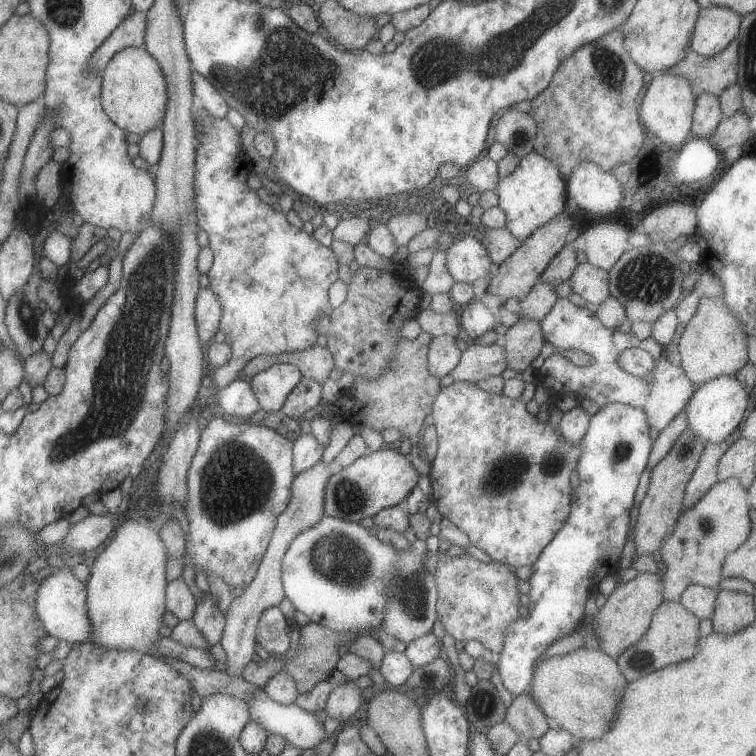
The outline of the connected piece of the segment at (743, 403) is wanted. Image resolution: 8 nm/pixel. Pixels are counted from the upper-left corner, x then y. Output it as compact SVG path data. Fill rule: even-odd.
M734 374L716 376L702 383L698 390L693 391L692 398L686 407L688 428L697 437L704 438L707 444L720 444L724 438L737 432L742 418L746 417L753 405L754 392L755 390L748 392L746 383L738 380Z

